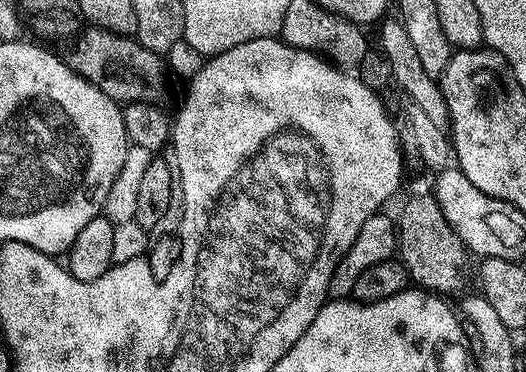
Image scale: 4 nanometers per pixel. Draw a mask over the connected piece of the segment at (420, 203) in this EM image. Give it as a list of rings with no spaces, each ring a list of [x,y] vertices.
[[[433,194],[418,195],[402,207],[402,216],[397,216],[398,250],[400,261],[406,266],[411,284],[423,291],[433,291],[436,295],[451,297],[466,287],[466,278],[472,275],[471,252],[466,250],[460,237],[448,225],[448,217]]]

